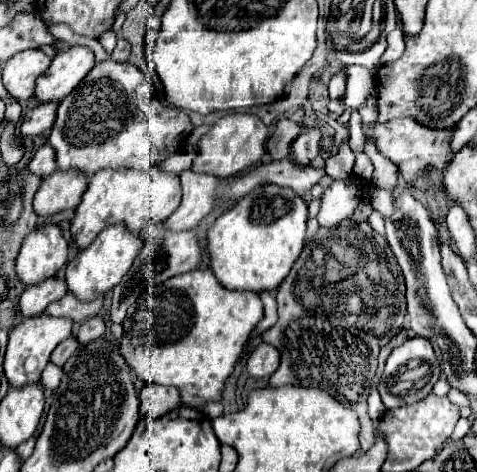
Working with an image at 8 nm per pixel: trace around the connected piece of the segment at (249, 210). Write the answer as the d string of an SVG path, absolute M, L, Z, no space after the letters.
M266 184L246 194L208 230L210 270L228 290L272 292L290 272L304 248L308 206L290 188Z

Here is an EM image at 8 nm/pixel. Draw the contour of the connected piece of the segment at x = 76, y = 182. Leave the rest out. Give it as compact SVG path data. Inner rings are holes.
M58 170L42 180L34 196L34 212L38 216L52 216L68 208L74 210L86 186L88 176L84 176L80 170L68 170L68 172Z

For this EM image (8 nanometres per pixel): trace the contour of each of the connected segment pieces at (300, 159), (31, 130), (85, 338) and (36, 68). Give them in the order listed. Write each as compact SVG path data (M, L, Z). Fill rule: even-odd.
M320 128L302 132L292 144L292 162L298 166L308 166L320 154Z
M38 104L34 108L28 110L28 114L24 116L22 124L20 124L20 134L22 136L40 136L46 130L52 128L56 118L56 104Z
M94 316L94 318L90 318L90 320L86 320L86 322L80 324L78 342L80 344L88 344L92 340L98 340L102 334L104 334L104 320L98 318L98 316Z
M22 50L6 60L2 68L4 88L18 100L30 100L34 96L34 82L46 72L52 58L42 50Z

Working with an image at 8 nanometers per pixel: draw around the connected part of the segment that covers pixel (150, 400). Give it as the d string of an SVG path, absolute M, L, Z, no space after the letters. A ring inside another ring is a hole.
M148 384L140 394L140 398L142 398L142 412L140 412L142 418L160 418L160 414L180 406L178 390L168 386L158 388L154 384Z

